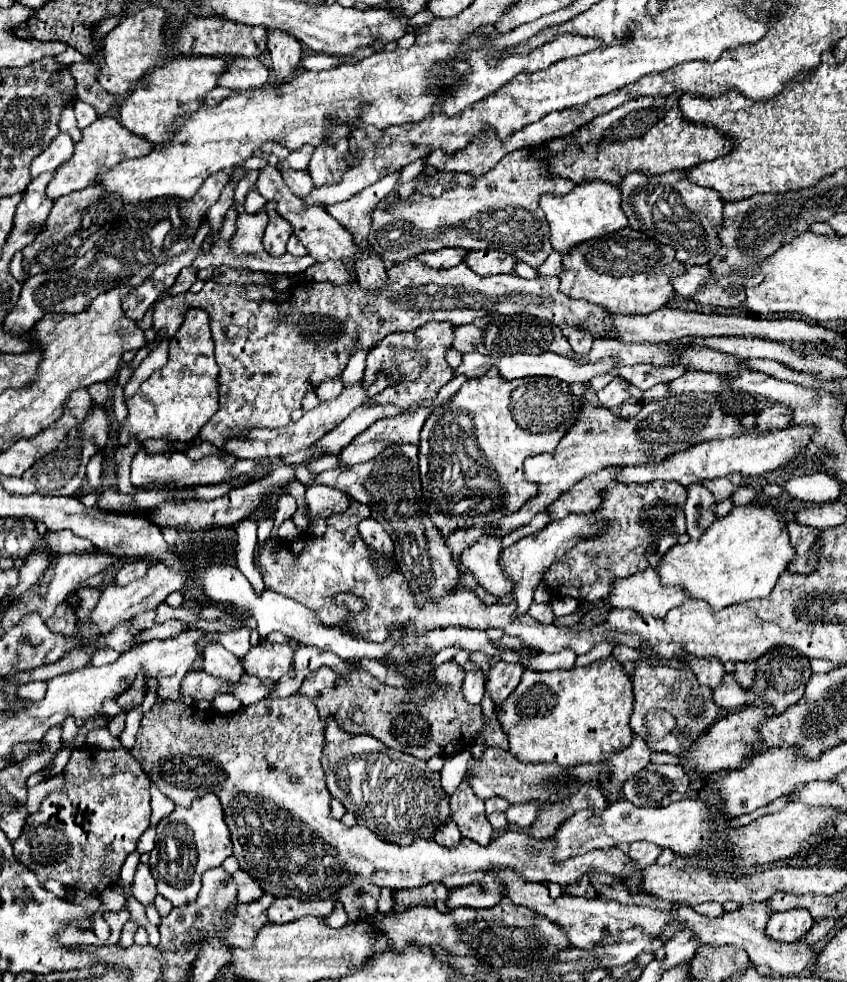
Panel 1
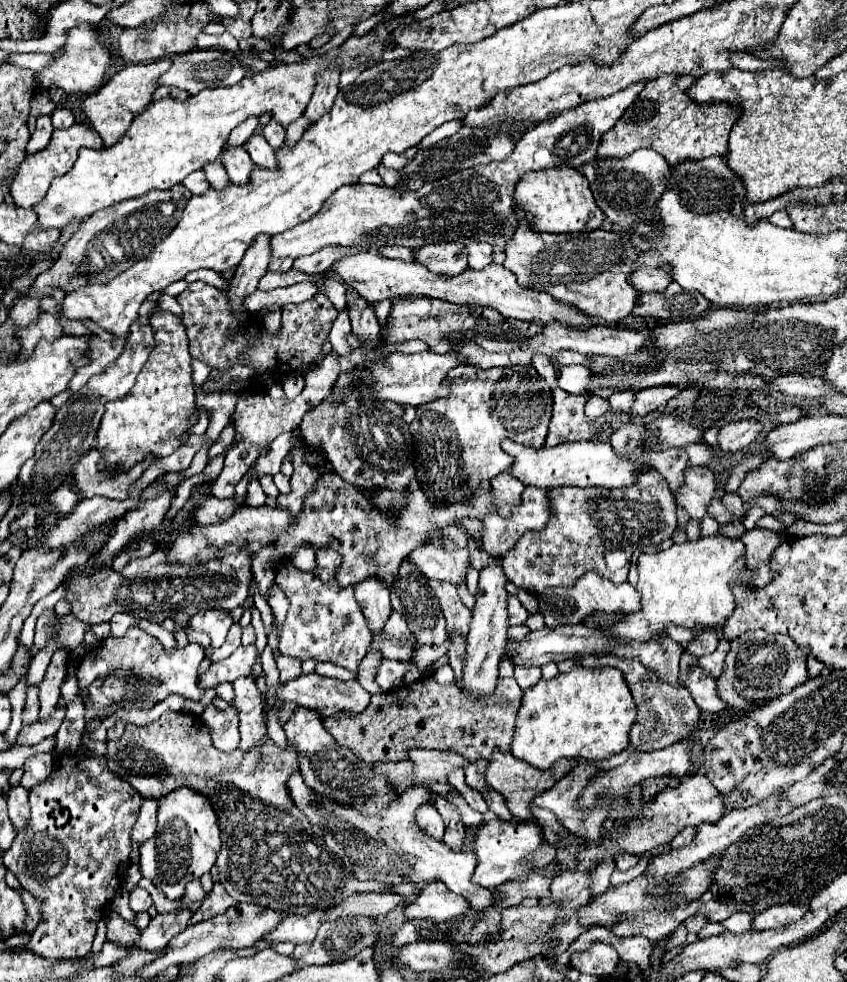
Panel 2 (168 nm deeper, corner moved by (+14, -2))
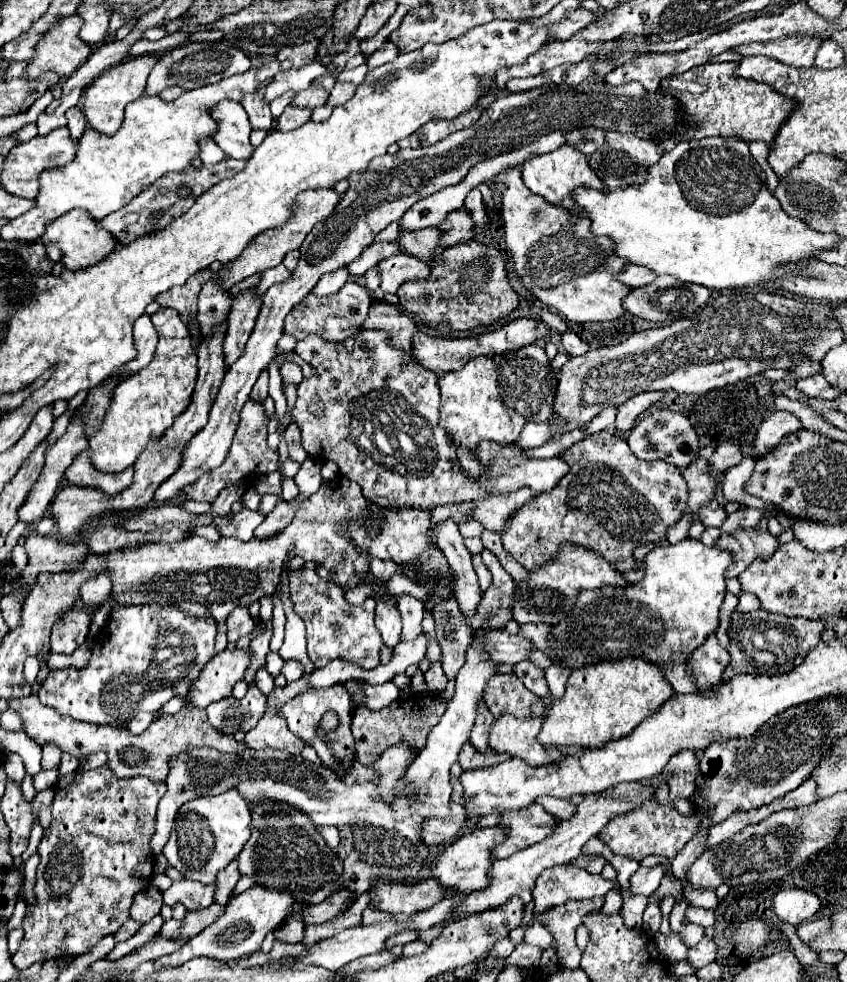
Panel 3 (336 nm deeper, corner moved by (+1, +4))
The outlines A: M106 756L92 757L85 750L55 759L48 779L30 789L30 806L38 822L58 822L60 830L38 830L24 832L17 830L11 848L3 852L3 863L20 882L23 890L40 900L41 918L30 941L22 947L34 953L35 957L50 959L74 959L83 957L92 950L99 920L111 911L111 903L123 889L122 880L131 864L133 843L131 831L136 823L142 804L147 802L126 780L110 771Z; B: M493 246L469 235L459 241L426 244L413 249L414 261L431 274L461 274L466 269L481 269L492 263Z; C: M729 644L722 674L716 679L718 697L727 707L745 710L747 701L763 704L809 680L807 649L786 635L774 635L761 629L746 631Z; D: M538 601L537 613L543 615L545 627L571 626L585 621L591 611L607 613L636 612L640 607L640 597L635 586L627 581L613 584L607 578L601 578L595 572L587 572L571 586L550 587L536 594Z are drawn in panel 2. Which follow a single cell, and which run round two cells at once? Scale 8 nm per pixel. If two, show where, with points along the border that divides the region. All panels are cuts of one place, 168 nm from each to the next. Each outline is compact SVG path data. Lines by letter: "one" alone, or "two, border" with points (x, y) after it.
A: one
B: two, border (459, 241), (466, 250), (469, 268)
C: one
D: one

